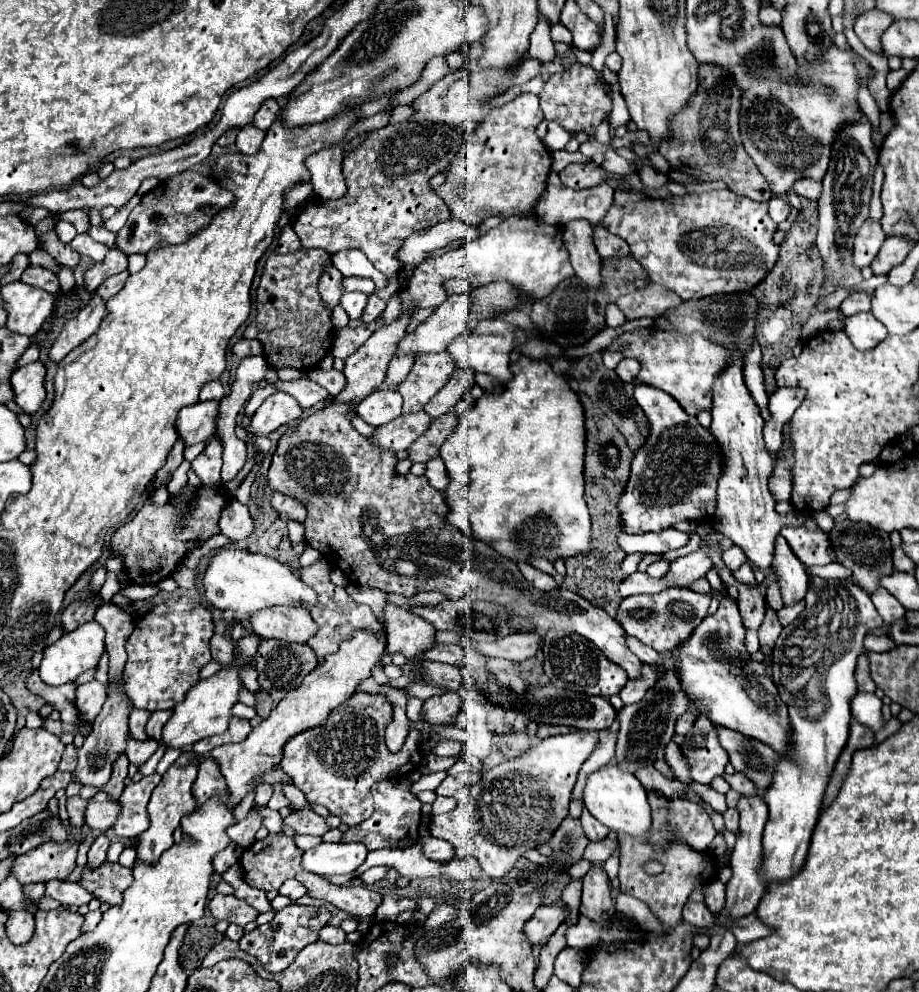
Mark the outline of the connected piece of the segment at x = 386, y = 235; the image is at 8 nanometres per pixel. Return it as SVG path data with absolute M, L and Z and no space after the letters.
M401 122L369 132L343 160L347 194L337 200L315 200L293 220L291 228L299 236L301 246L323 248L329 254L357 248L379 272L395 278L399 274L395 252L401 248L401 242L409 234L449 218L449 208L435 198L429 178L437 172L447 172L449 162L461 150L461 138L465 134L451 126L417 122Z

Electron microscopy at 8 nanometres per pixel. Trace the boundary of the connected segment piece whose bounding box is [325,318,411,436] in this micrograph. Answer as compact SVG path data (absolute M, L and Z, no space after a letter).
M397 318L393 324L383 326L383 328L379 328L377 332L373 332L373 336L371 336L355 354L351 354L351 356L345 360L345 366L343 366L343 376L345 376L345 380L347 380L345 388L343 388L337 396L333 396L329 402L325 402L325 406L331 406L331 404L347 404L347 406L349 406L349 412L353 414L353 416L351 416L351 424L353 424L353 426L357 428L357 432L363 434L363 436L373 434L373 426L369 426L367 422L363 422L363 420L355 414L355 408L357 408L357 404L359 404L365 396L369 396L371 392L375 392L375 390L381 386L381 382L383 382L383 378L385 378L385 372L387 372L387 364L389 364L389 360L393 358L393 346L397 344L397 338L403 338L403 336L405 336L405 330L407 330L409 320L411 320L411 318Z

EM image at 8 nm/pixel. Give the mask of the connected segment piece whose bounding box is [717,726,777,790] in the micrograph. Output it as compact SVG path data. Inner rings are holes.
M717 726L717 736L737 772L747 772L761 790L769 786L773 762L777 760L777 752L771 746L723 726Z

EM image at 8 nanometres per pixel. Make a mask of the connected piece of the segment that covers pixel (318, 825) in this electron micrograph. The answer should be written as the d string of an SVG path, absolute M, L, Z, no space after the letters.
M295 810L287 818L283 818L283 824L295 830L295 834L313 834L313 836L323 836L329 828L325 824L325 818L317 816L315 812L309 810Z

